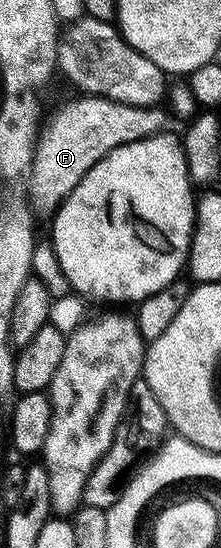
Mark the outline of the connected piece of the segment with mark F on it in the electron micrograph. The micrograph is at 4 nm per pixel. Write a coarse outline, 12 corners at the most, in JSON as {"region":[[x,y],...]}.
{"region":[[81,98],[38,141],[28,195],[53,217],[117,148],[161,136],[169,111]]}

